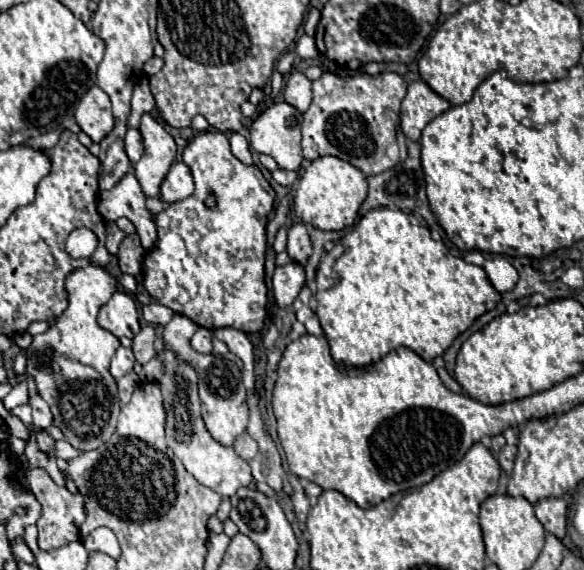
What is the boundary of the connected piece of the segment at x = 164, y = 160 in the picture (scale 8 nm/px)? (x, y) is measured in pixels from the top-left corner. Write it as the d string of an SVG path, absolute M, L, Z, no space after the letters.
M143 115L139 131L143 135L145 153L135 163L135 177L147 197L159 197L161 195L161 183L175 161L175 141L173 137L151 117Z

